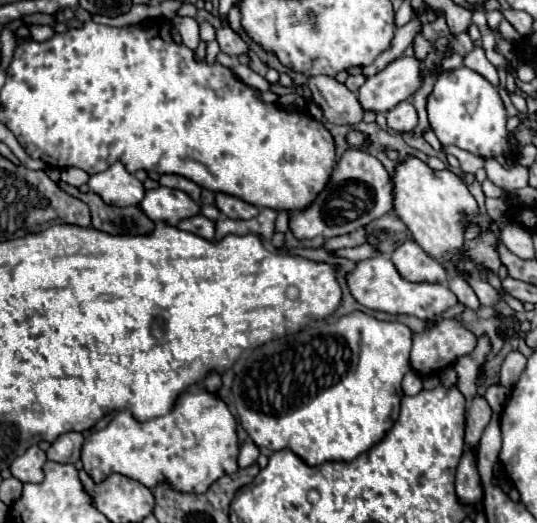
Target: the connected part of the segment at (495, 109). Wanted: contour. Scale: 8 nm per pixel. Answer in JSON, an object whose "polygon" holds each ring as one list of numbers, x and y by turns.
{"polygon":[[461,66,437,76,433,94,427,104,429,122,441,144,453,144,481,158,511,158,515,148,509,140,507,110,499,98,499,92,481,74]]}

